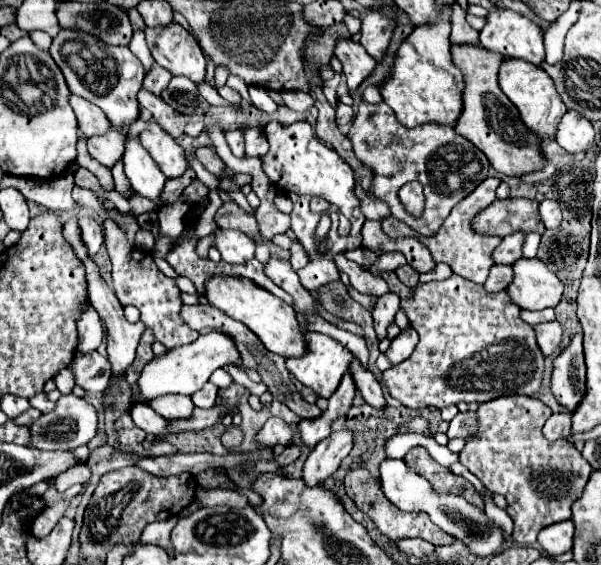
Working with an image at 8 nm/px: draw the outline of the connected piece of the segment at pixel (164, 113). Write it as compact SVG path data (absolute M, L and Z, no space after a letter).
M140 89L138 93L138 101L144 109L148 109L152 113L152 117L158 121L158 125L170 133L174 139L178 139L180 135L184 135L184 125L186 125L186 119L184 115L176 113L170 105L166 105L158 95L154 93L148 93L146 89Z

